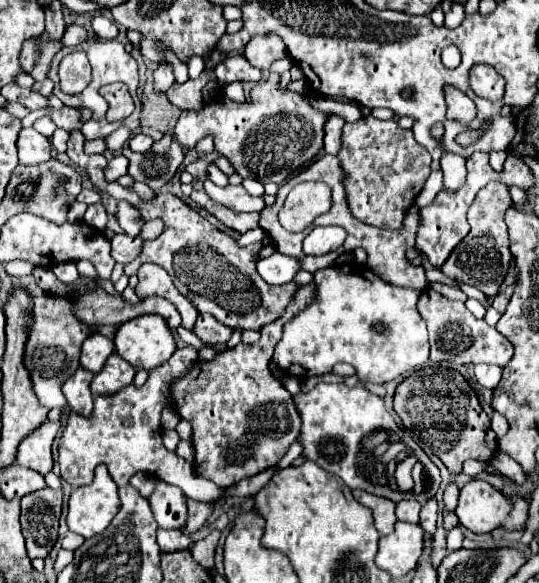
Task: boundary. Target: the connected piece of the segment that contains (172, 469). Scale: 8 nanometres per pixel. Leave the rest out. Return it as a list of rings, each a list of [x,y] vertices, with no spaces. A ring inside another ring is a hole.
[[[192,346],[178,348],[170,356],[170,360],[150,370],[144,386],[136,388],[134,383],[131,383],[114,396],[94,396],[94,410],[88,418],[70,412],[68,424],[58,444],[58,464],[62,478],[74,488],[86,486],[94,478],[94,468],[98,464],[106,464],[110,476],[118,486],[124,486],[136,472],[146,472],[168,484],[182,488],[182,492],[194,500],[200,502],[220,500],[224,496],[222,488],[198,476],[192,464],[178,458],[174,452],[166,450],[162,444],[160,412],[170,402],[168,398],[170,380],[174,380],[178,372],[186,372],[186,368],[194,364],[194,360],[198,360],[198,350],[194,350]]]

